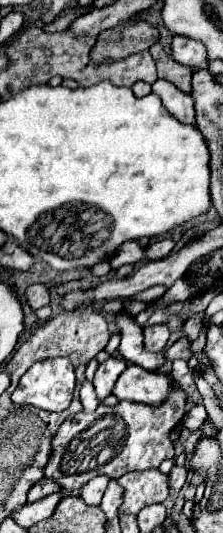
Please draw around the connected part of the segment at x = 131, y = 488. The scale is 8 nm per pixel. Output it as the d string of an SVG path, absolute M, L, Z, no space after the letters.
M159 470L145 472L129 472L121 476L119 486L123 488L123 502L119 506L119 514L139 514L149 504L163 502L169 494L167 476Z

